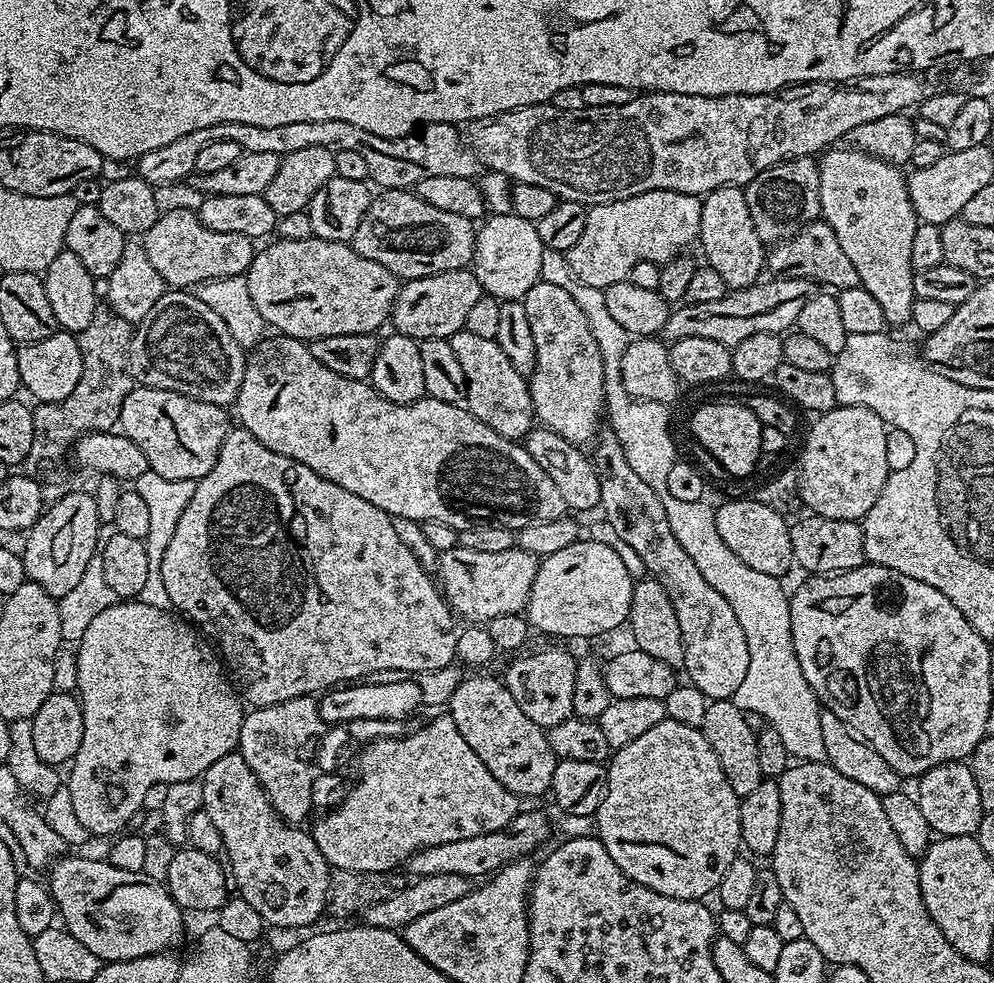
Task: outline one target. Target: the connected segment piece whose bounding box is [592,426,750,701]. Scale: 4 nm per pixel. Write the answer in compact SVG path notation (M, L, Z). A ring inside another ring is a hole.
M606 426L600 430L592 457L602 486L600 505L603 517L614 527L622 542L629 543L641 555L651 579L659 582L666 590L667 597L674 606L682 631L683 669L688 674L689 683L702 690L709 701L731 699L746 678L750 650L746 634L743 633L730 602L699 573L698 566L691 561L690 554L683 549L671 529L661 493L651 489L631 469L622 444L618 442L612 428Z

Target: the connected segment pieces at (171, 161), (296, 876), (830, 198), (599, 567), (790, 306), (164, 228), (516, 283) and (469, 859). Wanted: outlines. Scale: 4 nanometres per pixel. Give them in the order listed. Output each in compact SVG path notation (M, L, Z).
M333 120L286 122L286 126L250 126L246 122L226 122L206 126L202 130L190 130L190 134L174 138L174 142L169 142L167 146L150 150L150 154L142 154L135 161L135 171L153 188L163 190L167 184L193 175L198 150L202 150L202 146L207 146L209 142L238 142L242 152L259 150L278 154L281 158L286 154L294 154L294 150L306 150L306 146L322 146L335 153L338 150L358 150L362 158L366 158L366 170L371 183L380 190L412 190L418 182L422 182L422 178L428 178L428 174L432 178L432 174L440 172L440 124L430 124L430 130L420 126L407 136L391 140L378 134L370 134L366 130L358 130L358 126L350 126L350 122Z
M239 751L218 758L204 772L200 785L204 795L202 810L210 814L222 834L235 891L262 914L265 925L304 928L320 915L323 917L332 881L330 865L322 850L318 850L311 831L289 824L274 810L254 770L250 770Z
M833 146L827 149L819 157L818 163L820 216L828 223L830 230L834 230L846 258L850 258L854 270L858 270L860 287L870 290L870 294L874 294L874 298L882 306L885 325L907 325L912 318L912 304L917 300L912 281L910 250L914 246L914 230L918 221L910 202L905 173L897 165L887 164L877 156L871 156L851 146Z
M581 538L539 561L526 609L528 623L548 636L604 636L615 628L623 629L633 583L626 562L613 548Z
M800 276L766 280L754 283L749 288L729 290L722 298L718 298L718 302L681 303L673 307L666 318L663 339L671 342L682 338L714 338L714 342L731 346L742 342L742 338L750 338L750 334L787 333L795 325L802 306L812 295L813 281Z
M172 208L161 211L160 216L150 226L150 230L144 233L142 243L146 250L146 258L154 265L154 270L162 274L165 285L172 290L192 290L202 282L210 282L218 278L230 278L231 276L243 276L252 264L254 255L254 241L242 234L221 234L219 230L209 230L202 226L199 215L188 208Z
M489 215L479 225L476 233L476 248L472 251L471 271L476 273L481 289L501 302L523 300L532 286L540 282L542 254L545 246L538 238L533 221L517 216Z
M521 811L502 830L490 834L478 834L474 838L458 838L458 842L442 842L438 846L423 848L409 858L406 872L409 877L430 874L462 874L469 878L488 878L513 860L527 857L536 852L548 840L552 828L540 812Z

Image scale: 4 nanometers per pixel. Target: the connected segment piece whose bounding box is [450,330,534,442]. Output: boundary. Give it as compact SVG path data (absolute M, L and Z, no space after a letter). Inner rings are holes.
M459 331L452 335L452 349L454 354L458 354L458 363L462 366L462 374L466 374L466 407L490 430L502 434L502 438L507 440L523 441L529 430L534 426L534 413L532 410L532 395L528 389L528 380L510 363L510 358L502 354L502 346L498 346L496 340L490 338L478 338L478 334L470 334L466 331Z

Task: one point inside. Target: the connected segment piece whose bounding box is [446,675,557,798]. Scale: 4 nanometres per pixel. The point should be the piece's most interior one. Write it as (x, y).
(517, 751)

